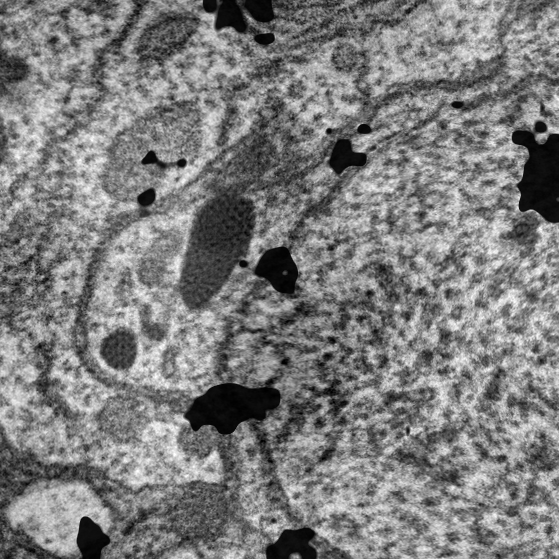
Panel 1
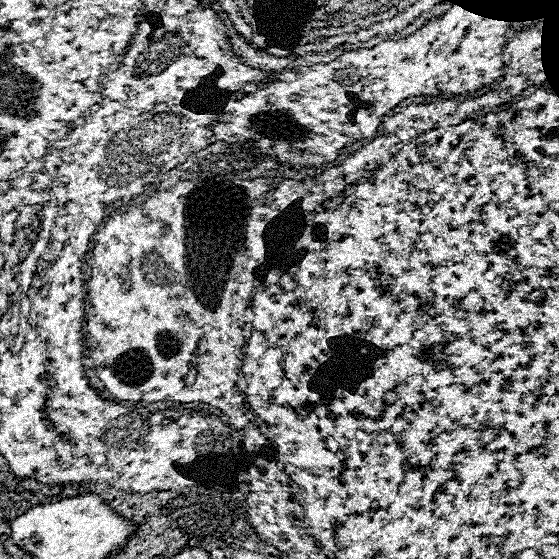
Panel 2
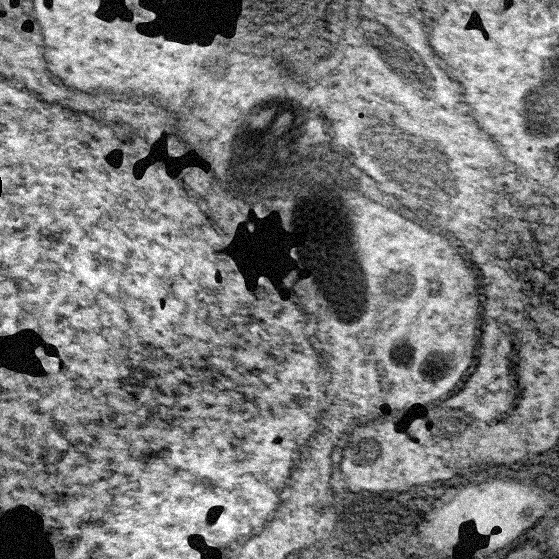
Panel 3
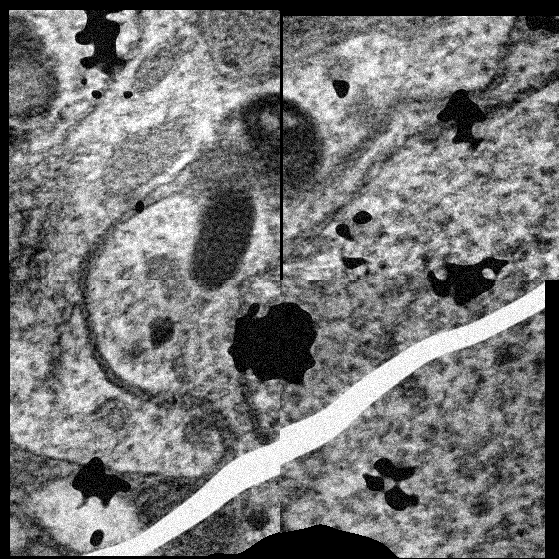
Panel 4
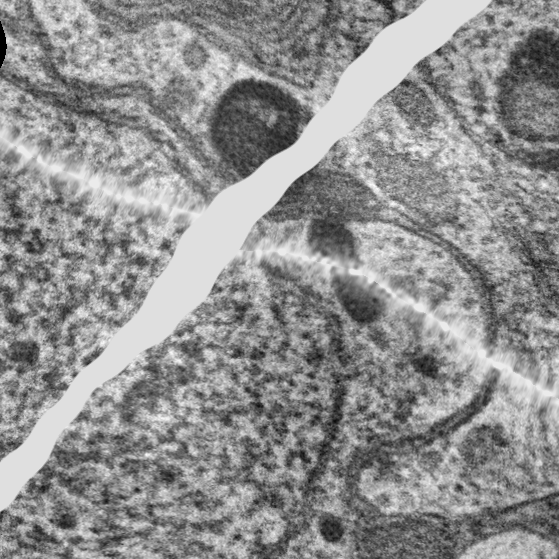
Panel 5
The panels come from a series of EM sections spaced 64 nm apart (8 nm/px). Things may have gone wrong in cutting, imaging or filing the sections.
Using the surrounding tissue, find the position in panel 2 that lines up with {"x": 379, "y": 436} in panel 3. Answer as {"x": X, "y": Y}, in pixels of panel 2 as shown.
{"x": 194, "y": 429}

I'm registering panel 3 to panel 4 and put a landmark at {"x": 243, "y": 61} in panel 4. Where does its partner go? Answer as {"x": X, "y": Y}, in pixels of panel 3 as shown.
{"x": 312, "y": 55}

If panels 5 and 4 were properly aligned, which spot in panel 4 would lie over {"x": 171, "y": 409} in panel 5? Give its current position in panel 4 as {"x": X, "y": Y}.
{"x": 387, "y": 402}

